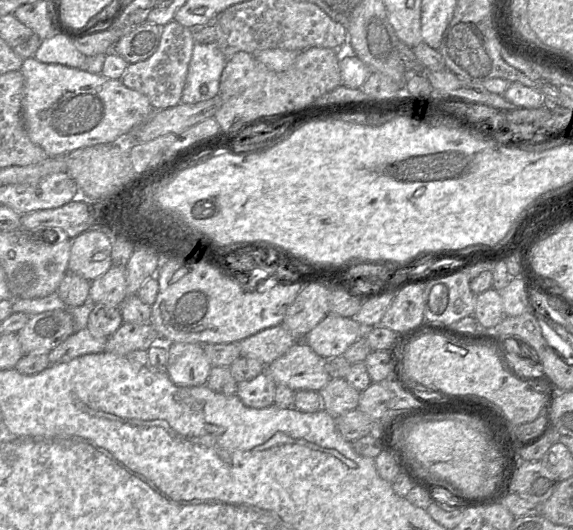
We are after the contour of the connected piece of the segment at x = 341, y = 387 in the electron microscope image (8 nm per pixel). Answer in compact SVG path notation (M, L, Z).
M345 378L331 379L318 392L323 401L323 408L334 416L358 408L360 392Z

